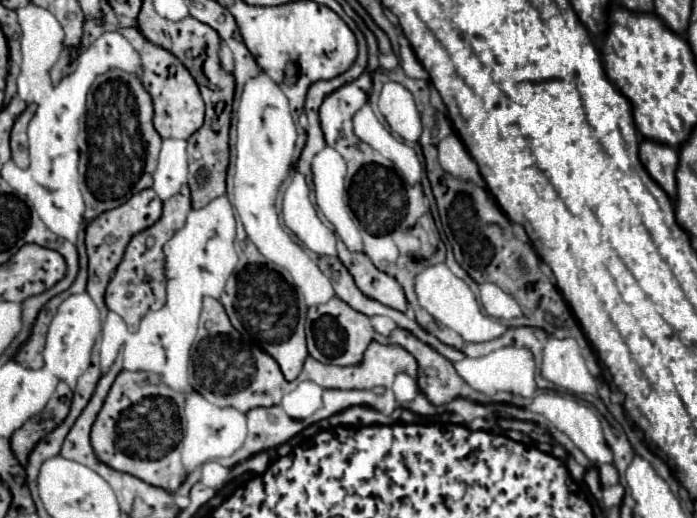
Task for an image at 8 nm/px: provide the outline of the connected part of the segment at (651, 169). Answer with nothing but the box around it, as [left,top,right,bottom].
[640,139,678,199]

